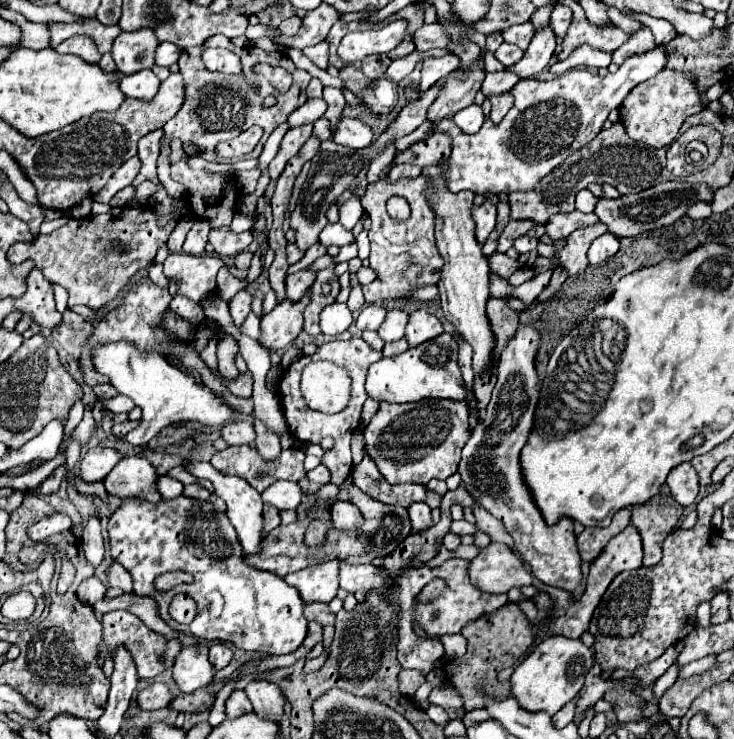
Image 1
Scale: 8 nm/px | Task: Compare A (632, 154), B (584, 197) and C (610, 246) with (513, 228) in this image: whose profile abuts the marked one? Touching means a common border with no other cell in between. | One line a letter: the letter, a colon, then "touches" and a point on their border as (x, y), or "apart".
A: touches (527, 219)
B: apart
C: apart

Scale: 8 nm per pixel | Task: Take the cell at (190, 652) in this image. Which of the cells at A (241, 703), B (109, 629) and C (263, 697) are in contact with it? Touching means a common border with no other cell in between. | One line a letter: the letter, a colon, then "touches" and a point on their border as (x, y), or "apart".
A: apart
B: touches (175, 657)
C: apart

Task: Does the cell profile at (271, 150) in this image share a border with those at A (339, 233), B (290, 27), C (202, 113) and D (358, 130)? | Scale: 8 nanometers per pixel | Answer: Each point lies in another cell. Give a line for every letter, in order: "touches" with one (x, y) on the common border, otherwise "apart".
A: apart
B: apart
C: touches (269, 135)
D: apart

